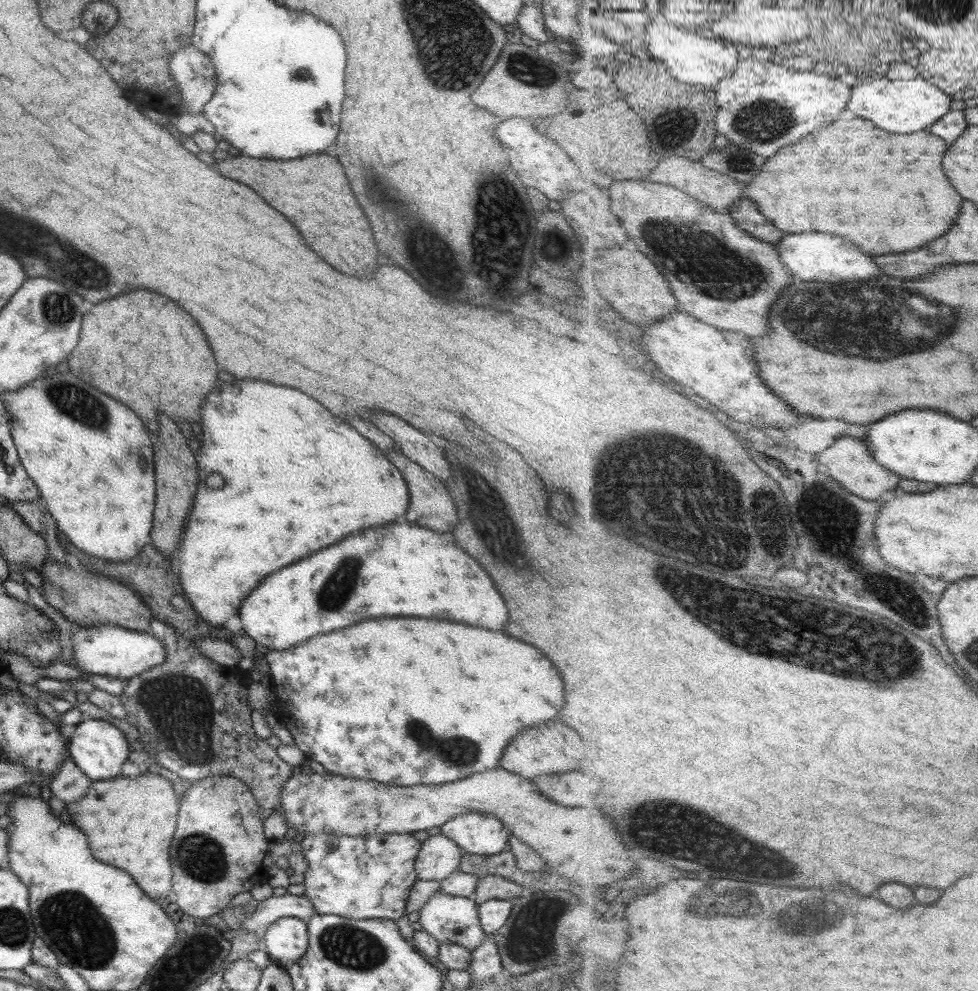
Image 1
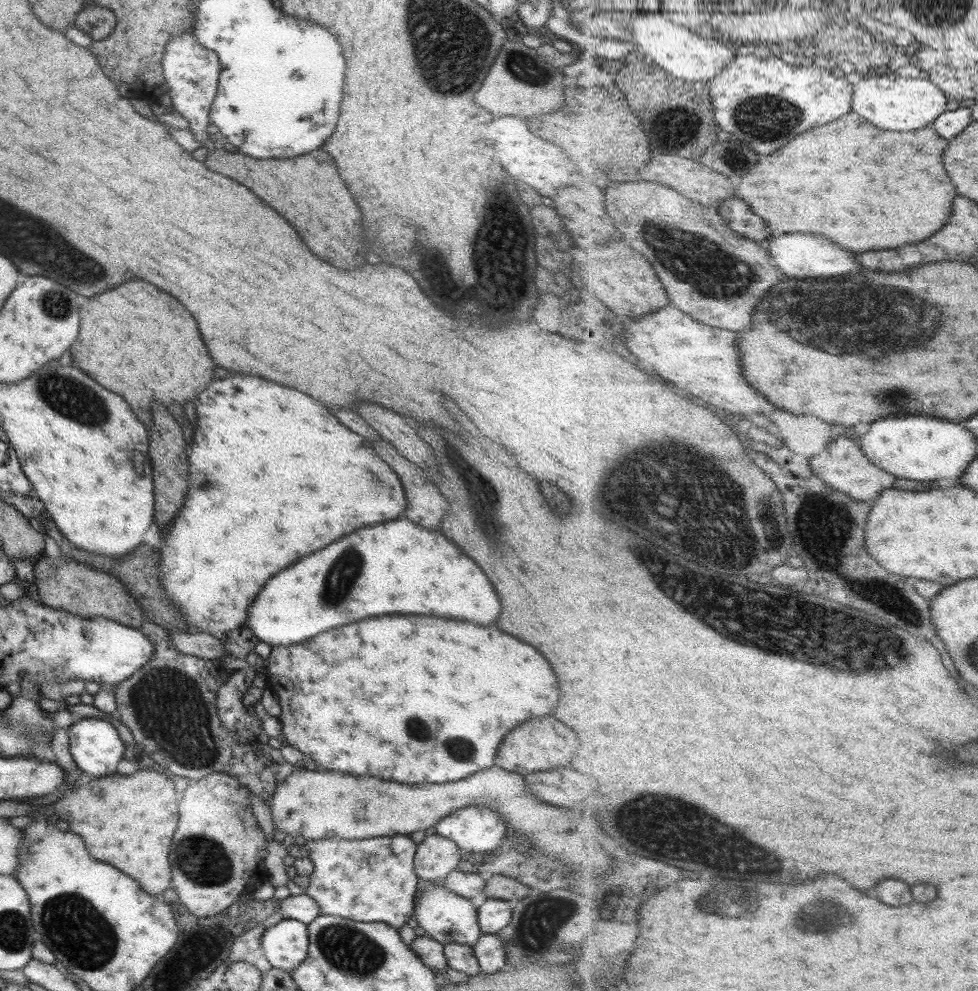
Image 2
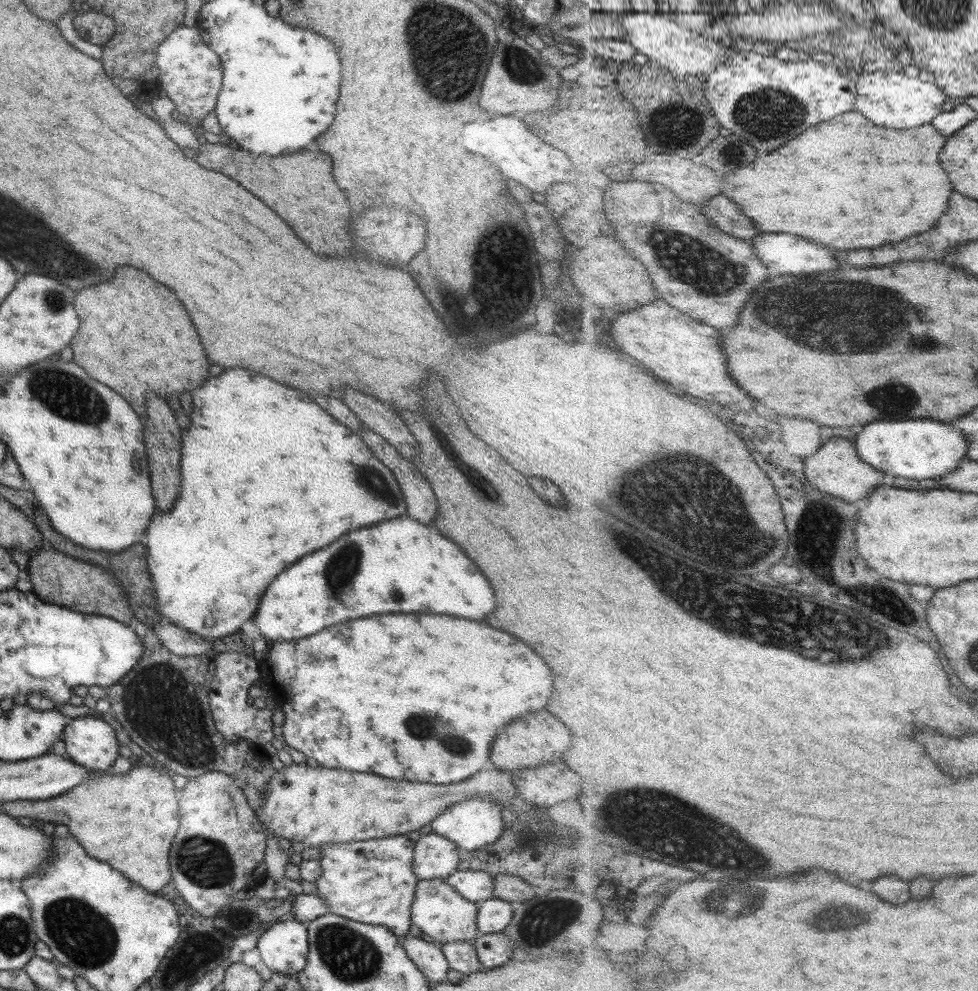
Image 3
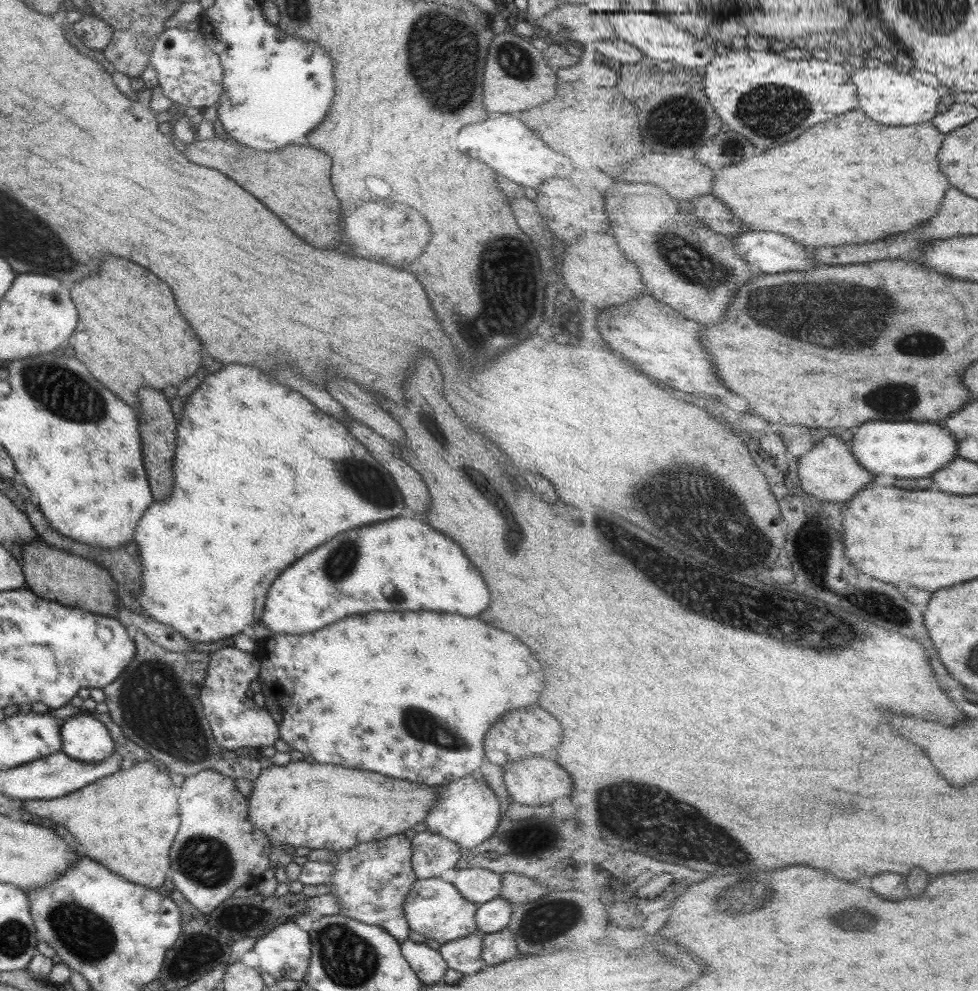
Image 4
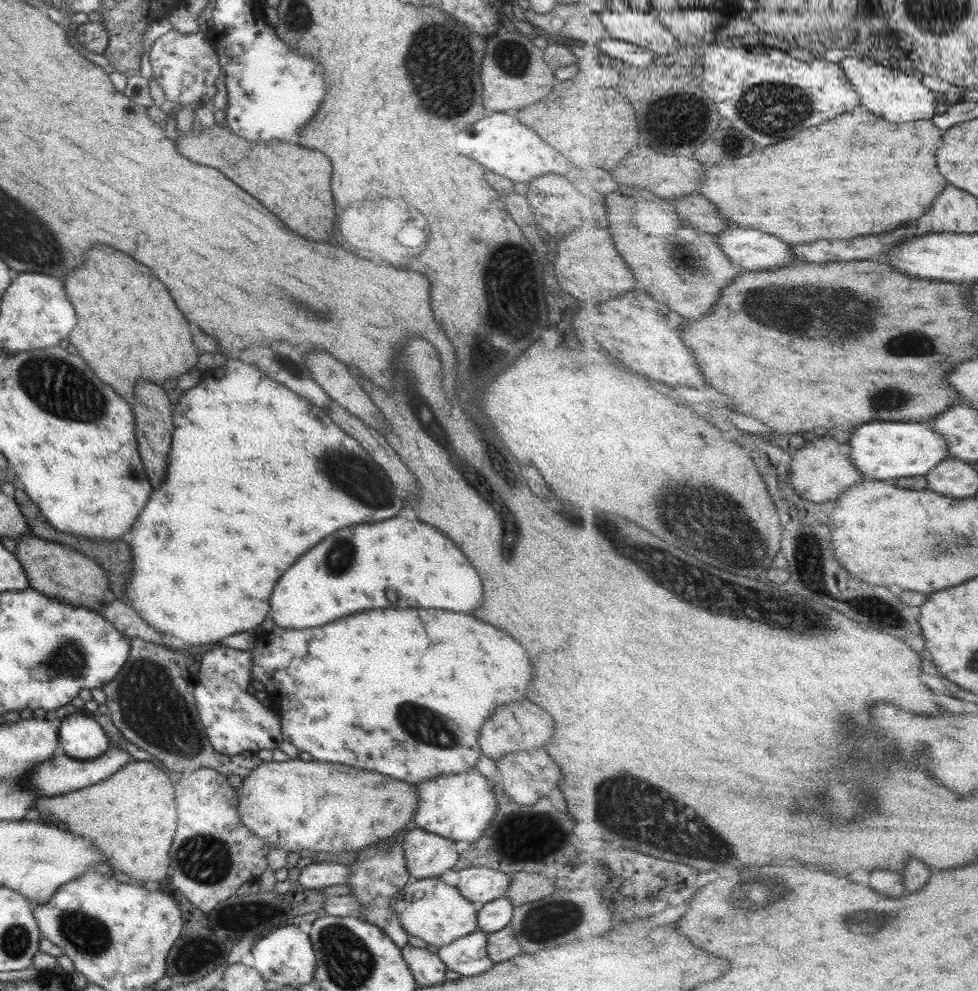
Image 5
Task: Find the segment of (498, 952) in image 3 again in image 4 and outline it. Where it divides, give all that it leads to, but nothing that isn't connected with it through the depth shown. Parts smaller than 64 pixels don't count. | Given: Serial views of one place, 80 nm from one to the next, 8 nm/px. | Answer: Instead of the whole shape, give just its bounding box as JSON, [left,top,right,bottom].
[481,930,518,966]

